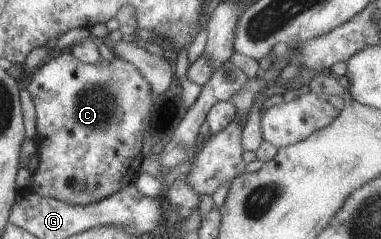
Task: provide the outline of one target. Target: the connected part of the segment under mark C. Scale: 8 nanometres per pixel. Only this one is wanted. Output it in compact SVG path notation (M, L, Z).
M73 53L43 64L32 77L28 91L34 101L39 139L39 167L34 172L33 189L43 197L55 198L74 206L84 206L127 188L137 177L141 163L141 133L148 132L147 117L153 95L145 77L128 61L114 56L111 61L85 63Z

